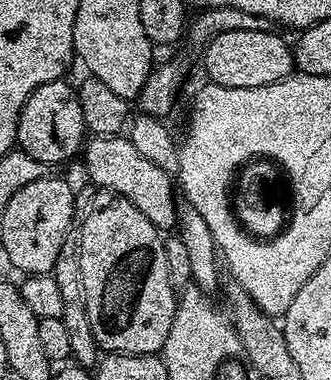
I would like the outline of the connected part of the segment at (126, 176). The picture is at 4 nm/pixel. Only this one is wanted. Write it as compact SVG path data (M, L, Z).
M92 136L82 150L82 157L83 165L87 168L86 180L96 190L116 193L129 199L129 203L133 203L133 207L137 207L137 211L141 211L141 215L145 215L145 219L149 219L149 223L153 223L160 231L176 228L177 185L172 174L145 159L126 136Z

